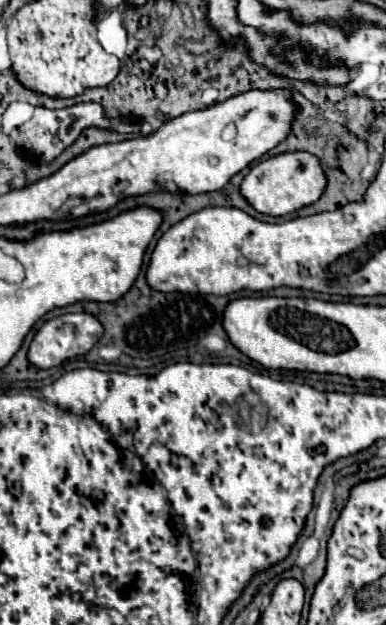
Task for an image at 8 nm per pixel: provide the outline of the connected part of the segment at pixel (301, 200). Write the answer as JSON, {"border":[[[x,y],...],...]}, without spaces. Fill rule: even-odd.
{"border":[[[294,152],[294,154],[272,156],[252,166],[242,180],[240,192],[256,212],[268,216],[286,216],[298,208],[316,202],[324,186],[326,186],[326,178],[318,160],[306,152]]]}

